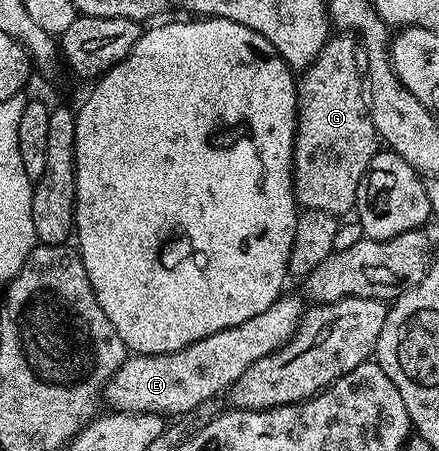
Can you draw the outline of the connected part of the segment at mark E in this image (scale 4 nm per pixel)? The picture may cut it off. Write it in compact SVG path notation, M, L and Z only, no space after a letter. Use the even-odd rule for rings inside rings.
M283 295L274 300L274 305L268 311L260 311L260 315L252 315L252 319L244 319L244 323L236 323L236 327L228 327L224 331L216 331L216 335L208 335L180 351L148 355L140 353L127 356L104 390L104 401L111 410L119 413L156 413L159 415L181 415L192 411L192 407L205 401L213 401L219 395L225 394L230 386L244 375L244 371L256 363L256 359L264 359L264 355L276 352L288 339L294 335L296 327L302 322L304 301L301 296L289 297Z

